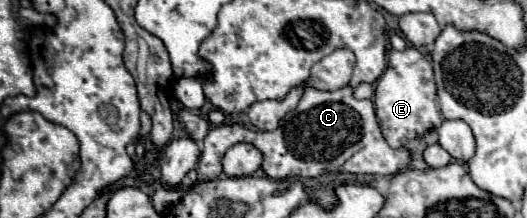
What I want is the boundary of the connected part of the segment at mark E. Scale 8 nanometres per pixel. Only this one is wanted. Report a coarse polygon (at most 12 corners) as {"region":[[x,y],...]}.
{"region":[[388,53],[376,117],[390,147],[442,125],[430,56]]}

